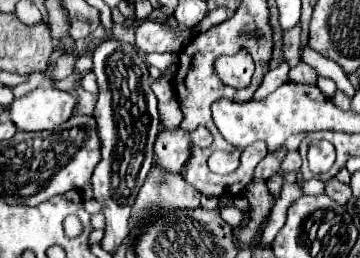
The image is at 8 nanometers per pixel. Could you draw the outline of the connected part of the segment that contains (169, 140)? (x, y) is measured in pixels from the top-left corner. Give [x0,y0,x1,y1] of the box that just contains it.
[154,126,210,172]

